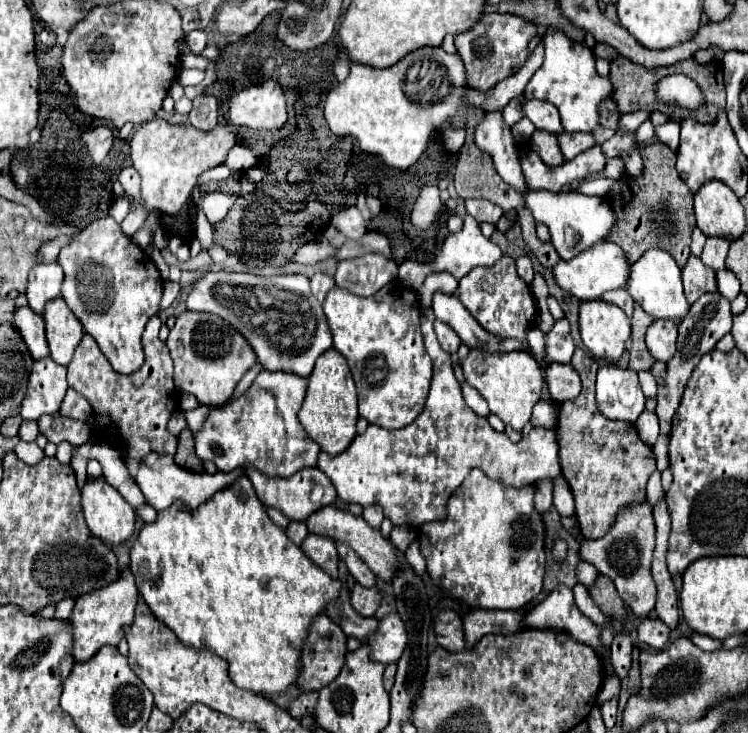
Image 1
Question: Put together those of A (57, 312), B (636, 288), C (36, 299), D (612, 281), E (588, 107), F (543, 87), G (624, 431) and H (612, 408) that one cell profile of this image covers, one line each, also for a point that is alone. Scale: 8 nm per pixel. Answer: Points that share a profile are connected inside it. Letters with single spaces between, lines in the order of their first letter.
A
B
C
D
E F
G
H

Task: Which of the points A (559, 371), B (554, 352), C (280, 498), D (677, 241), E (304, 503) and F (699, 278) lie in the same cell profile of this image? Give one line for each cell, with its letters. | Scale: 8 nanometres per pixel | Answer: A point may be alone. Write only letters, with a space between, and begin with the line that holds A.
A
B
C E
D
F

